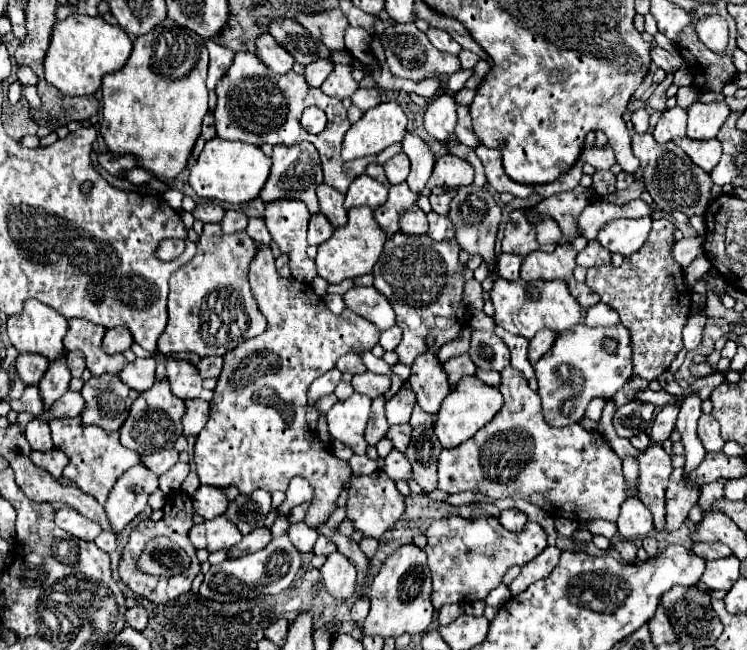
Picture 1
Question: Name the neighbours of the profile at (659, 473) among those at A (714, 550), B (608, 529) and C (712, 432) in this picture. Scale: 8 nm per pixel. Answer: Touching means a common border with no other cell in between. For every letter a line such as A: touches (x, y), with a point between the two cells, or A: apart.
A: apart
B: apart
C: apart

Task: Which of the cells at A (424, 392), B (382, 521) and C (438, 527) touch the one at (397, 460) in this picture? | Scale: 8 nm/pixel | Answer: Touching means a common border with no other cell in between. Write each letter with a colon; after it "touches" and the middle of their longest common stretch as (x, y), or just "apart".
A: apart
B: touches (388, 476)
C: apart

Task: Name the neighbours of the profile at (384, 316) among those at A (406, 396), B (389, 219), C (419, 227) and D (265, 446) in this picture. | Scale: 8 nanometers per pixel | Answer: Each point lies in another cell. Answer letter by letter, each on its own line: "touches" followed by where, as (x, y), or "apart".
A: apart
B: apart
C: apart
D: touches (364, 318)

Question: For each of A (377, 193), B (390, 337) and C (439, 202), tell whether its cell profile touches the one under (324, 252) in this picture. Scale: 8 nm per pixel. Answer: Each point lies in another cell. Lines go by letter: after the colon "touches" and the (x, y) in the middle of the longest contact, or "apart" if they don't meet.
A: touches (361, 205)
B: apart
C: apart

